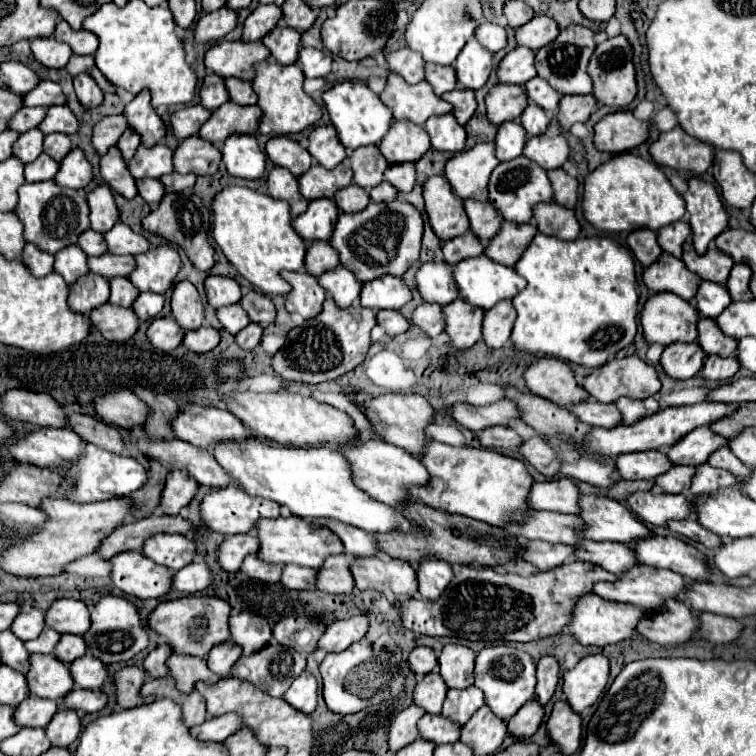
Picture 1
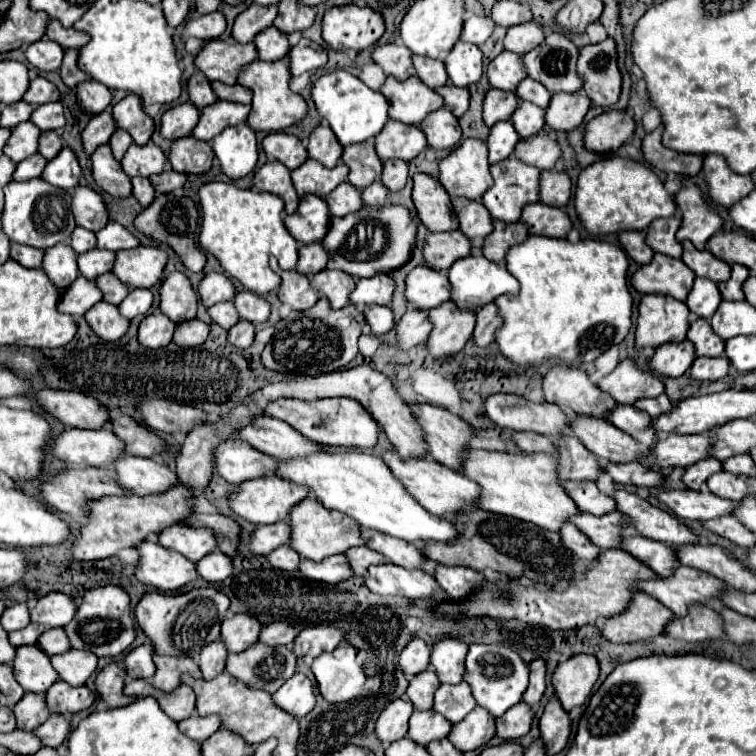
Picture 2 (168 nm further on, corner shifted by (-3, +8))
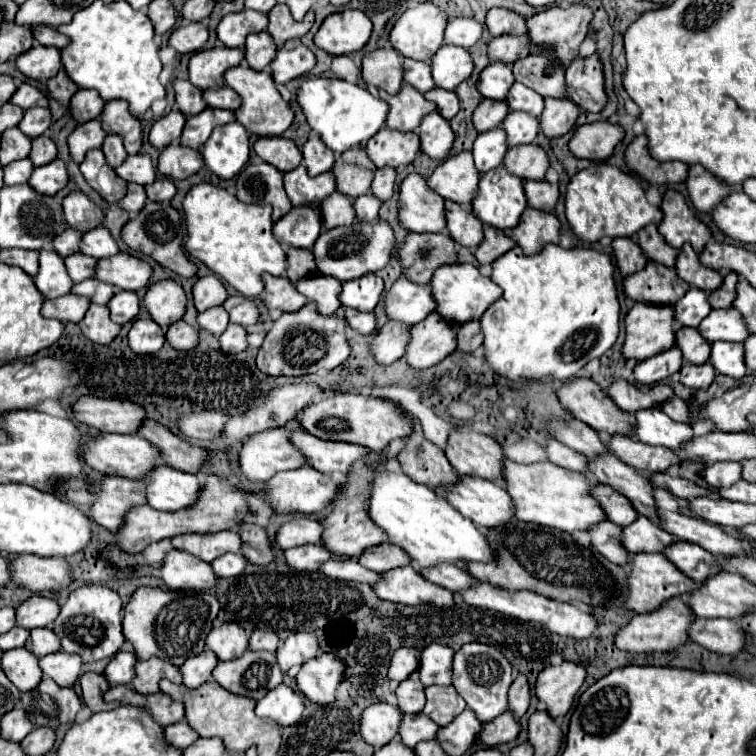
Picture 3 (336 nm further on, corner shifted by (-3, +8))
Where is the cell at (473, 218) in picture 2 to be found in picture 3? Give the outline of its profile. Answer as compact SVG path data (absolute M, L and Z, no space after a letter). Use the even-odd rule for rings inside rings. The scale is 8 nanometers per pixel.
M445 200L445 218L447 218L447 232L455 242L467 248L477 248L481 244L483 224L469 208Z

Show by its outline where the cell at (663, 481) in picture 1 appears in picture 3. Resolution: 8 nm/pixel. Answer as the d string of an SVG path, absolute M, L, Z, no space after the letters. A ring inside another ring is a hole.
M715 462L705 468L705 480L711 488L731 486L739 478L739 462Z

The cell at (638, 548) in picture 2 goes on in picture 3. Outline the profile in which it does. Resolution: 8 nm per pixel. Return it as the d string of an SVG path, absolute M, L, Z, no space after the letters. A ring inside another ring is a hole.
M673 542L661 554L695 582L719 572L719 568L715 568L715 556L689 542Z

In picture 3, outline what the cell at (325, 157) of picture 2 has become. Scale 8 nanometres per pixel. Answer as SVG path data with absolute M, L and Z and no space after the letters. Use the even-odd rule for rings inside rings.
M311 134L303 146L303 160L305 160L305 166L311 172L311 176L317 176L317 174L329 172L333 168L335 154L323 144L323 140L319 140L317 134Z

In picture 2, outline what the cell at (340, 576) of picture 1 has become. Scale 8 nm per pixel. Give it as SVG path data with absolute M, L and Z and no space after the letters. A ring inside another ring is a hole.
M357 546L357 548L349 548L347 550L347 558L349 558L349 564L351 564L351 570L355 576L365 576L367 574L367 568L371 564L385 564L387 558L367 546Z

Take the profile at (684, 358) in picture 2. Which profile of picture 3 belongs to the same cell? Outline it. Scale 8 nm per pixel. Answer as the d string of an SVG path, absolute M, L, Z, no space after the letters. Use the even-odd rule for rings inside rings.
M671 348L663 354L651 356L643 362L637 364L635 368L635 378L641 384L655 384L661 382L663 378L669 378L671 374L679 372L683 366L683 354L679 352L679 348Z

